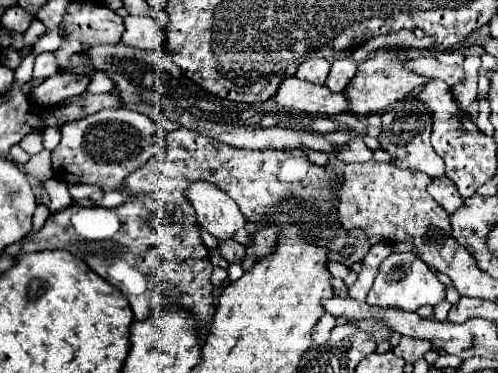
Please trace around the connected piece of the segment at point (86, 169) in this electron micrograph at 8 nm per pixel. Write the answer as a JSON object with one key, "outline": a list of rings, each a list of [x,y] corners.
{"outline":[[[100,110],[60,128],[62,140],[52,150],[54,176],[66,184],[94,184],[102,192],[124,190],[124,178],[150,158],[166,152],[166,130],[150,116],[132,110]]]}

